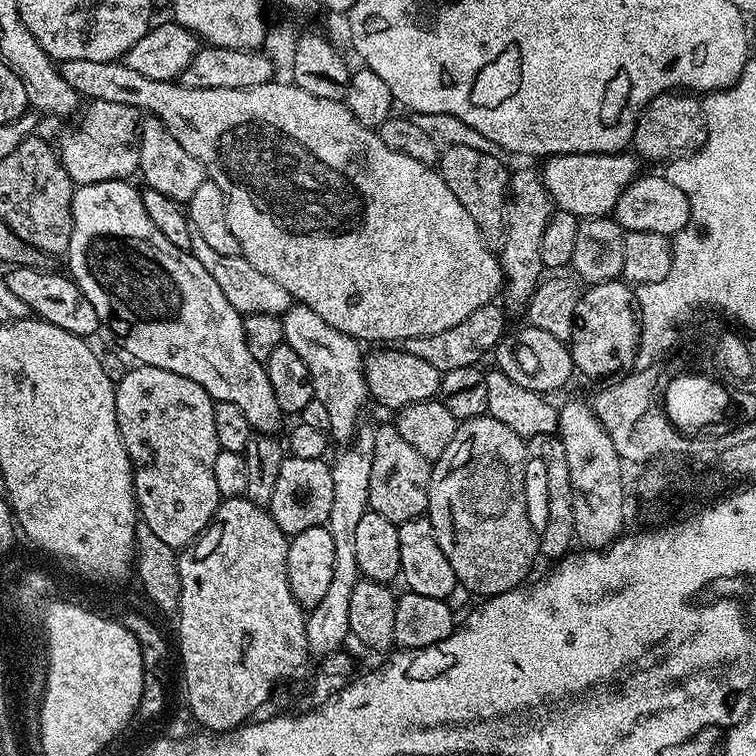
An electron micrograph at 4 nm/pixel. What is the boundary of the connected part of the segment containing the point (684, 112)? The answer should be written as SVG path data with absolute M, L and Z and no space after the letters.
M669 90L661 96L655 96L642 110L632 135L631 147L641 161L671 162L700 149L706 142L707 133L703 103L695 95L685 94L680 90Z

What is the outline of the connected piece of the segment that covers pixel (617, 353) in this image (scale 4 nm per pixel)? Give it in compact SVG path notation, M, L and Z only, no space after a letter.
M623 279L607 280L581 291L570 341L573 369L580 370L583 364L592 364L595 360L600 364L612 363L611 379L621 380L635 369L639 340L640 313L636 293Z

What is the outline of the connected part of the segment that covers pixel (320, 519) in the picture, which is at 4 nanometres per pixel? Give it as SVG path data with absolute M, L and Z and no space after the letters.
M285 455L282 466L278 466L278 479L274 486L274 498L270 498L267 509L274 522L291 538L302 534L302 530L327 525L330 506L334 503L334 478L332 465L327 459L298 458Z

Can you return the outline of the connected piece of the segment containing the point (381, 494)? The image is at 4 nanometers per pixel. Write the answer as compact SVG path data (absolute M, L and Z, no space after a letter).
M388 422L381 428L377 427L374 431L374 462L370 465L369 509L397 526L425 515L432 466L433 461L422 458L422 454L418 454L418 450L402 438L395 423Z

